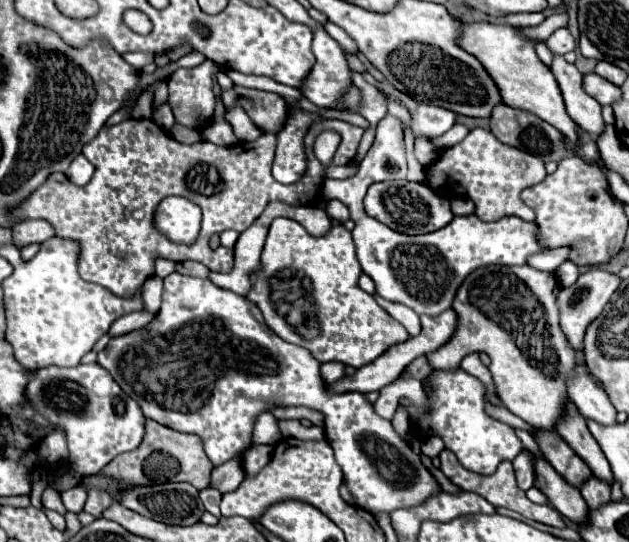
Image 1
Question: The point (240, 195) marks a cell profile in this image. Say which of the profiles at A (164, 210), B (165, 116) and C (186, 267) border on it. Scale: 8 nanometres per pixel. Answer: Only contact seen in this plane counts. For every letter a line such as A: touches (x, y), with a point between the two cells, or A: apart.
A: touches (200, 223)
B: touches (159, 125)
C: touches (197, 261)

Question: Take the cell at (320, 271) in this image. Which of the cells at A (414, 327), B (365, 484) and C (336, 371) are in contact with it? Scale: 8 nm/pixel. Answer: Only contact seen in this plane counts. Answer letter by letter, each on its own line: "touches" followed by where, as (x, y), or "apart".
A: touches (391, 316)
B: touches (278, 334)
C: touches (335, 360)

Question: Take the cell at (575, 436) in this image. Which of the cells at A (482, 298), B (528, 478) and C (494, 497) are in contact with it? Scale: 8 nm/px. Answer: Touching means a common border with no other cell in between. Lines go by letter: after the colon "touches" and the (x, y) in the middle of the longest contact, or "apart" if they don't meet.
A: touches (562, 417)
B: apart
C: apart

